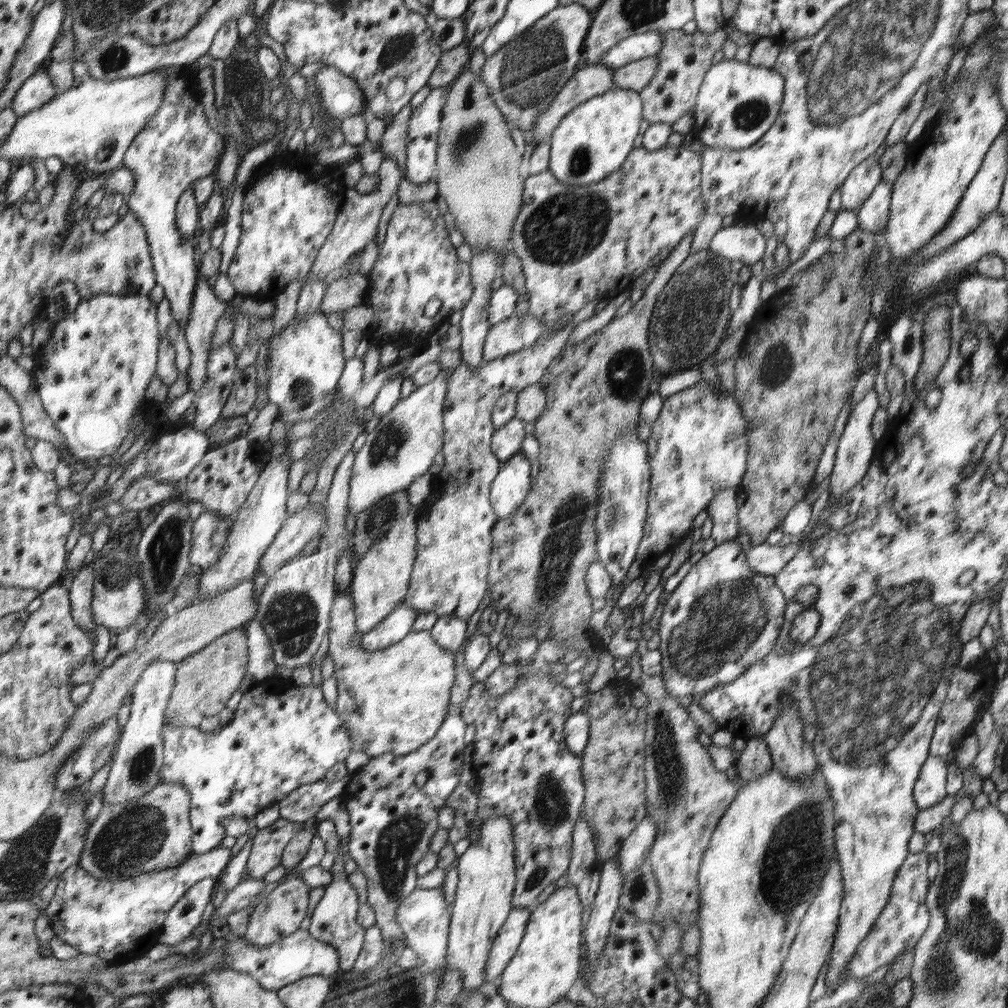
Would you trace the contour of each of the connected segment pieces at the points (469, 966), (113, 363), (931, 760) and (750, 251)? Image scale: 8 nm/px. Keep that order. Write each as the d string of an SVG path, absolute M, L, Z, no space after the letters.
M492 816L483 822L477 830L478 842L469 845L460 856L458 883L451 910L450 938L447 947L446 969L461 972L463 990L469 993L472 989L482 987L486 961L498 930L508 918L510 896L514 894L518 882L515 856L515 837L512 824L508 818Z
M101 293L81 300L72 314L56 322L48 344L36 354L31 370L33 383L42 406L54 426L65 436L73 456L85 462L110 456L118 450L128 434L136 408L156 374L158 356L158 324L156 304L144 296L120 296Z
M929 755L922 765L913 788L914 802L920 810L930 808L947 797L945 786L948 763L949 760L940 756Z
M751 220L747 224L736 223L720 228L710 241L708 250L752 266L762 258L766 239Z

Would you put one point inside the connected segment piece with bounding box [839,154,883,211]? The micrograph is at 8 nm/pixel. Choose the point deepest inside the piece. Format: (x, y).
(859, 184)

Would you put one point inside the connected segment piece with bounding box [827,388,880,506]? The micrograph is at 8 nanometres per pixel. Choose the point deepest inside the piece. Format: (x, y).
(856, 447)

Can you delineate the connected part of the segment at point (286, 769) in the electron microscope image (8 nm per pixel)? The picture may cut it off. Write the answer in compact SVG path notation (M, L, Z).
M306 686L306 688L290 688L282 694L274 694L274 696L266 696L262 700L256 700L256 690L254 688L246 692L241 698L237 709L233 713L233 718L228 722L226 727L222 727L220 731L214 734L213 732L202 732L198 726L174 726L169 722L163 723L163 744L164 744L164 767L161 768L161 783L180 783L188 788L191 794L192 801L192 823L191 828L196 828L196 848L191 848L196 855L211 851L213 848L220 846L221 840L226 836L225 826L228 820L232 818L240 818L244 822L256 818L258 812L262 812L264 808L268 808L273 804L279 803L280 800L286 798L290 792L296 790L303 784L312 784L320 780L336 762L346 760L347 756L353 751L350 739L350 730L346 727L343 717L340 716L334 708L332 708L322 696L322 688Z

